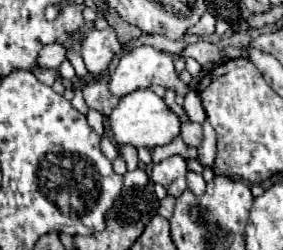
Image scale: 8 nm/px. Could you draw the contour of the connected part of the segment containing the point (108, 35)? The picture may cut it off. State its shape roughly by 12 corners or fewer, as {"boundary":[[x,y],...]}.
{"boundary":[[112,27],[80,39],[88,73],[108,69],[120,43]]}

